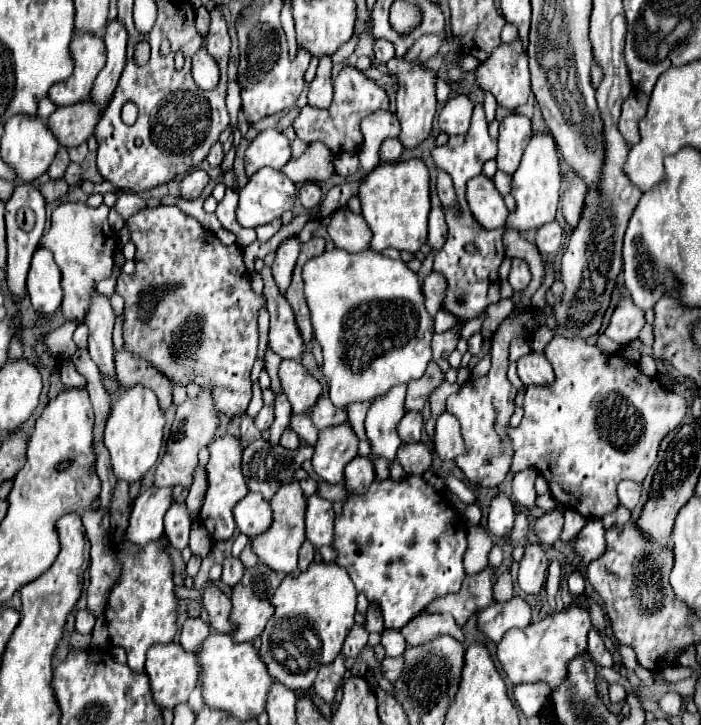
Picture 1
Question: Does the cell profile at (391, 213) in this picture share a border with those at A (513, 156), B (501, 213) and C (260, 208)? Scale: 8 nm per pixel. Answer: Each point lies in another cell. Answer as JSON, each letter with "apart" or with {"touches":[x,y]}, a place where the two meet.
{"A":"apart","B":"apart","C":"apart"}

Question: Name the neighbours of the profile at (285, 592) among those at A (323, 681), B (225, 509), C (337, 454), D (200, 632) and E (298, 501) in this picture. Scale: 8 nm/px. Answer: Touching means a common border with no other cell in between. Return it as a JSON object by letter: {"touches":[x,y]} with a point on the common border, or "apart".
{"A":{"touches":[332,660]},"B":"apart","C":"apart","D":"apart","E":{"touches":[291,574]}}

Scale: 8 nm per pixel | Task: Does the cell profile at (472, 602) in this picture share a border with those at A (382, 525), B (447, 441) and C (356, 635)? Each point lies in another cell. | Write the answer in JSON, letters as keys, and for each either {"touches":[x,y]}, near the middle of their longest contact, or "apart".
{"A":{"touches":[432,600]},"B":"apart","C":"apart"}

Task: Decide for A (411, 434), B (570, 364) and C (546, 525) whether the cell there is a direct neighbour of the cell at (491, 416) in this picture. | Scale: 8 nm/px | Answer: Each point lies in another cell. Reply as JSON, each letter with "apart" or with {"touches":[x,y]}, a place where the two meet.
{"A":"apart","B":{"touches":[512,447]},"C":"apart"}

